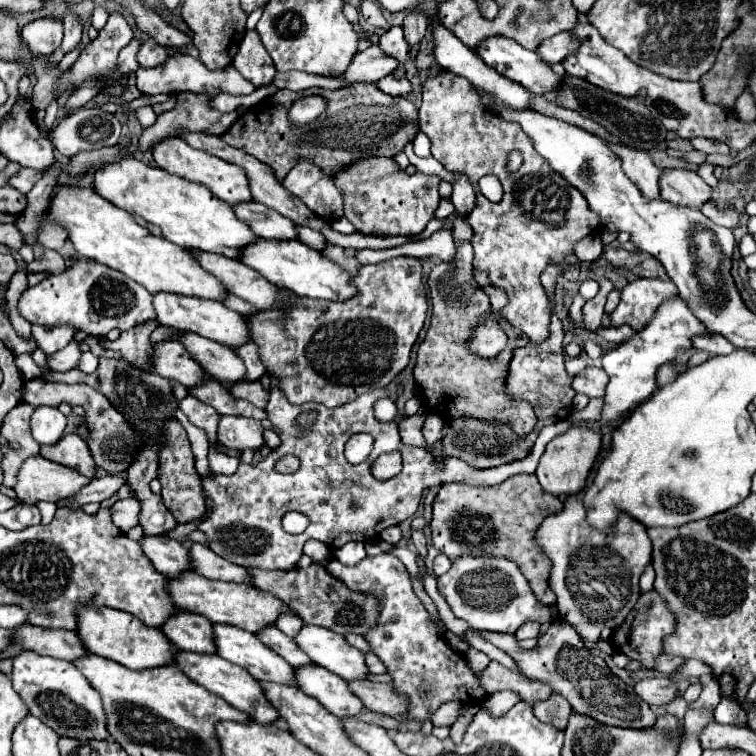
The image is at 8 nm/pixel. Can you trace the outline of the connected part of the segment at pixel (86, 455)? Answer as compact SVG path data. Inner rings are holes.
M67 435L59 443L51 447L41 447L41 455L49 461L75 469L77 473L93 479L95 477L95 461L87 449L87 443L79 435Z

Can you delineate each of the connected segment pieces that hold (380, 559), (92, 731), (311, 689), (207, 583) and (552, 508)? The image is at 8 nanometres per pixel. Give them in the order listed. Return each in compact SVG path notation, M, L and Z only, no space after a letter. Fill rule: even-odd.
M377 555L365 557L361 563L353 567L345 567L339 561L331 561L327 571L341 579L349 589L363 585L365 591L371 591L381 601L381 617L379 625L371 629L365 639L369 641L373 653L385 663L389 675L393 677L393 687L409 697L409 713L405 719L427 719L431 717L441 703L447 701L469 701L481 703L485 695L493 695L495 691L515 691L521 695L521 701L533 705L535 701L543 701L551 695L551 687L541 681L523 677L519 671L511 671L497 661L491 661L489 667L475 675L465 657L455 653L445 639L437 633L437 629L429 623L427 611L419 597L413 593L411 579L407 575L405 565L395 555Z
M23 651L13 659L11 679L13 679L13 689L27 703L31 715L39 717L47 727L55 729L57 735L79 741L111 739L107 733L99 691L91 687L91 683L79 673L79 669L73 663L53 657L43 657L35 651Z
M319 665L299 667L295 669L295 675L299 689L315 697L325 709L329 709L337 717L357 715L365 707L363 701L359 701L355 693L351 693L349 683L345 679Z
M183 573L181 579L169 579L169 591L173 603L177 603L181 609L187 609L191 613L205 615L211 623L225 623L235 625L239 629L245 629L253 635L263 631L263 627L275 625L275 621L281 615L293 615L283 601L273 597L267 591L261 591L257 587L249 585L237 585L237 583L223 583L223 581L211 581L207 577L201 577L197 573Z
M515 475L503 481L501 485L495 487L469 487L465 483L451 483L443 485L439 495L435 497L433 503L433 519L431 519L431 529L433 529L433 545L441 553L445 553L451 561L463 555L497 555L497 557L509 557L513 559L523 575L529 579L529 585L537 599L543 605L553 605L555 603L555 593L547 585L547 577L551 571L551 561L549 557L535 545L535 531L543 523L545 517L557 513L563 509L563 503L559 497L543 493L539 481L535 475Z

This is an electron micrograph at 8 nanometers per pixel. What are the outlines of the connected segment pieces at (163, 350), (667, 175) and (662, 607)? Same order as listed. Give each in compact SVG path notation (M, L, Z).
M163 341L153 345L153 371L167 379L177 379L187 389L203 385L211 375L189 355L179 341Z
M667 169L659 179L659 187L661 199L671 201L673 205L697 209L711 199L711 187L691 171Z
M651 589L639 595L639 601L635 603L633 611L627 615L623 625L617 625L617 631L611 635L611 641L617 649L621 649L623 655L639 661L643 671L651 671L655 669L655 659L663 655L663 637L667 637L669 633L675 633L675 617L671 617L671 609L667 609L667 603L663 601L663 597L659 597L659 593Z

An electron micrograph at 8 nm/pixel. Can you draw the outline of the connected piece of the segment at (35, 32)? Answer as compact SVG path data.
M37 19L23 27L21 39L35 57L51 57L61 45L63 23L59 19Z

